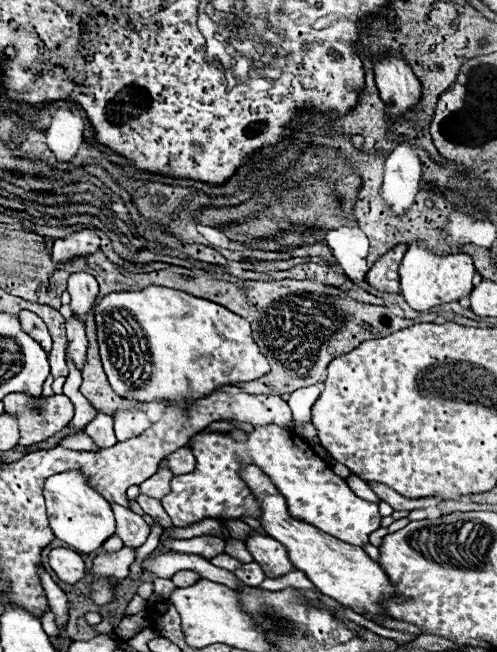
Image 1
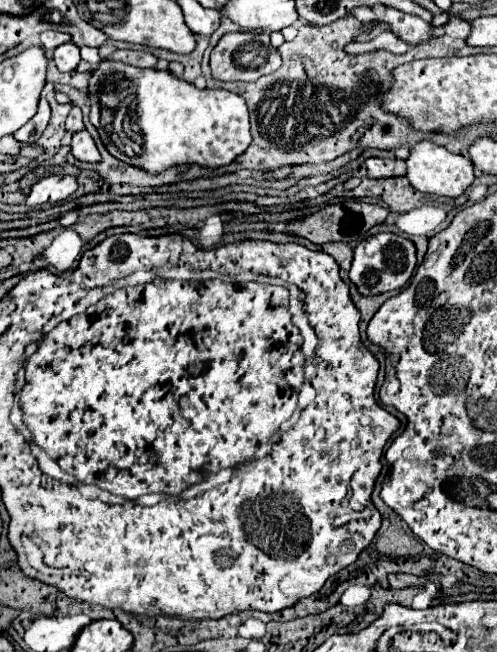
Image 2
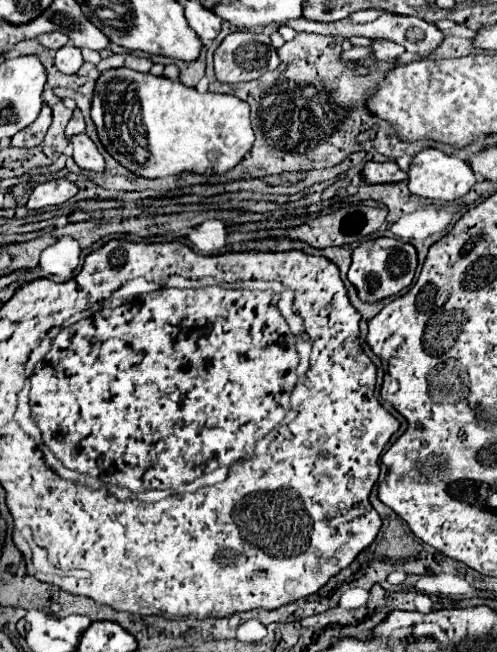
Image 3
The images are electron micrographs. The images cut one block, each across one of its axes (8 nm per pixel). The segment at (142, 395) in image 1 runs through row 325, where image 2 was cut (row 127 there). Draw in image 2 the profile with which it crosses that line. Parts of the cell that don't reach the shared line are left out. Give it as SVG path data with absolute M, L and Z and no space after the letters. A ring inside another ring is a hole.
M102 60L88 78L88 96L92 102L90 122L96 126L106 150L126 164L144 168L152 174L174 164L200 164L208 168L230 164L252 142L248 108L240 94L228 90L196 88L194 84L176 78L170 70L132 68L116 60Z

